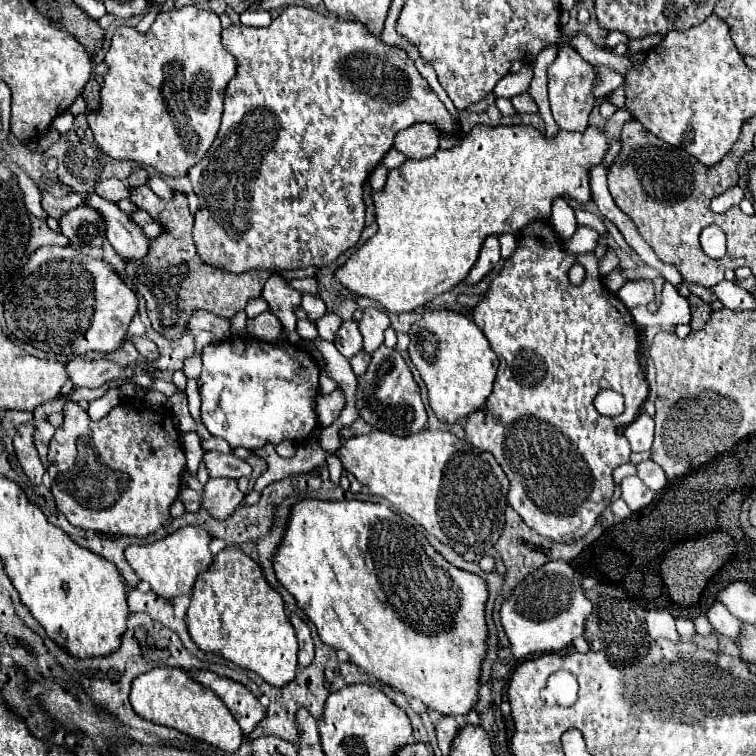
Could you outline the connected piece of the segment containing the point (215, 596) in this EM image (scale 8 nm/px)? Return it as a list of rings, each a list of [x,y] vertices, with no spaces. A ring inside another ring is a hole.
[[[226,548],[214,556],[210,568],[194,584],[186,612],[192,640],[202,652],[214,652],[240,668],[252,670],[272,686],[294,680],[298,640],[282,596],[268,586],[260,566],[242,550]]]

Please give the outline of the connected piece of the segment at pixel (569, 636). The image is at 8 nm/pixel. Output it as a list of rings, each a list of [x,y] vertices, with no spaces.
[[[552,560],[552,562],[546,562],[544,566],[540,566],[538,570],[534,570],[532,574],[528,574],[524,580],[520,580],[516,584],[516,588],[512,590],[512,594],[502,602],[500,622],[502,622],[502,628],[510,642],[510,652],[518,660],[534,658],[534,656],[540,656],[546,652],[560,652],[560,650],[568,648],[576,636],[584,634],[584,622],[586,622],[592,606],[580,588],[580,580],[582,580],[582,576],[568,562]]]

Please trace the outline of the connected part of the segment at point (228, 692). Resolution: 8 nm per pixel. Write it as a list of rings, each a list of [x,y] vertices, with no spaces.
[[[194,670],[190,674],[194,680],[198,680],[200,684],[206,684],[210,690],[214,690],[222,698],[222,702],[228,706],[228,710],[232,712],[232,716],[236,718],[244,734],[250,734],[258,726],[258,722],[264,718],[266,710],[260,706],[258,698],[246,686],[206,670]]]

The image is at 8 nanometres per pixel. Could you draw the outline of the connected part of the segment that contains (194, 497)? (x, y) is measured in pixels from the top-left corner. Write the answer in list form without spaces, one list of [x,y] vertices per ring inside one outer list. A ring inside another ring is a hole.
[[[188,486],[182,488],[178,498],[184,502],[184,506],[186,506],[188,512],[198,512],[200,510],[200,498],[198,498],[198,494],[192,488],[188,488]]]

